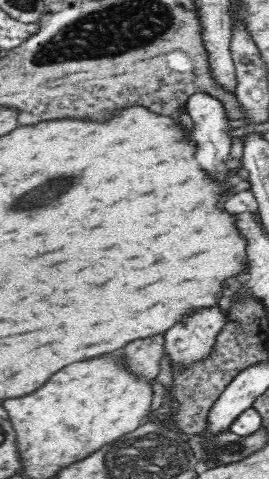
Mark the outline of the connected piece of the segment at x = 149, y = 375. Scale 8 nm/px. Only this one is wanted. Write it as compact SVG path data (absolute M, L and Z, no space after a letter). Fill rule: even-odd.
M151 336L143 340L135 340L123 348L125 367L148 380L155 379L159 372L159 361L165 355L165 339L163 336Z

